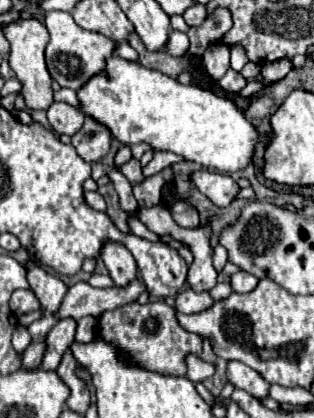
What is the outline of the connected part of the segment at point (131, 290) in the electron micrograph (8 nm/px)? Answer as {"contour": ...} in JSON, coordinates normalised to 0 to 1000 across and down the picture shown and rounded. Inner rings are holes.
{"contour":[[[433,665],[398,689],[299,689],[280,675],[248,675],[217,689],[197,732],[185,742],[185,761],[236,761],[255,766],[261,756],[318,761],[338,742],[382,737],[408,722],[433,722],[465,684]]]}

